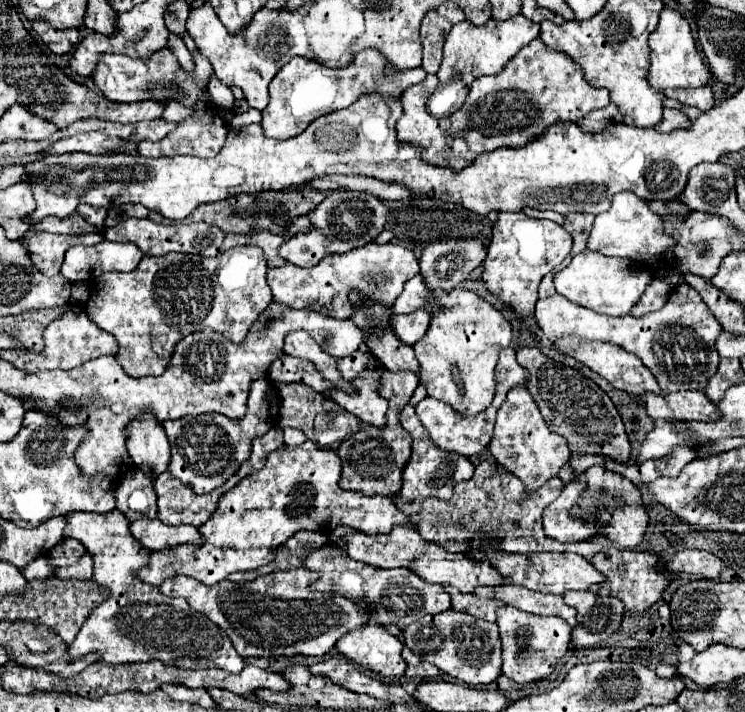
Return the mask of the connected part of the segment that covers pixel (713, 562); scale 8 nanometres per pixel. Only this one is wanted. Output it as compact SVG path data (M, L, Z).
M684 549L672 557L672 561L666 563L668 571L674 573L688 573L688 575L700 575L704 579L716 579L726 565L708 551L698 549Z

